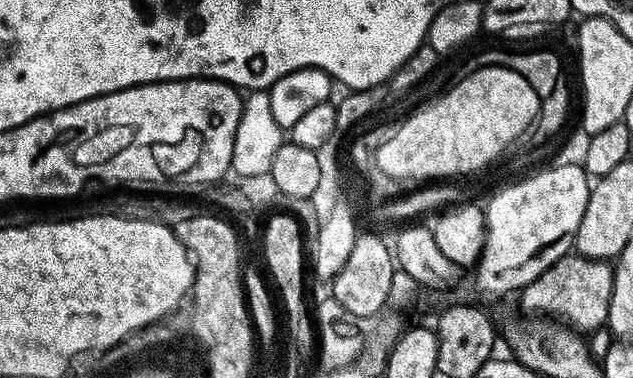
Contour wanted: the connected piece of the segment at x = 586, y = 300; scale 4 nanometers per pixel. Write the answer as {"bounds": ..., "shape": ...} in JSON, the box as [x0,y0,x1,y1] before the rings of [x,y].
{"bounds":[520,252,613,332],"shape":[[[570,252],[547,272],[520,291],[521,306],[529,316],[548,316],[560,320],[578,332],[590,332],[606,325],[609,321],[613,266],[608,261],[584,258],[582,254]]]}

